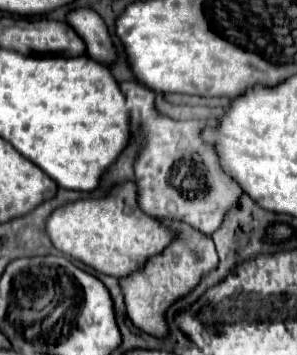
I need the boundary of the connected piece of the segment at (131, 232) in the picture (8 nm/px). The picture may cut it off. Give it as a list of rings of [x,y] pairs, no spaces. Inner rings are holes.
[[[125,182],[113,188],[107,198],[79,200],[55,210],[47,220],[47,232],[53,246],[97,272],[115,278],[125,278],[141,270],[149,258],[161,254],[173,242],[175,232],[139,208],[137,192],[139,188],[135,182]]]

